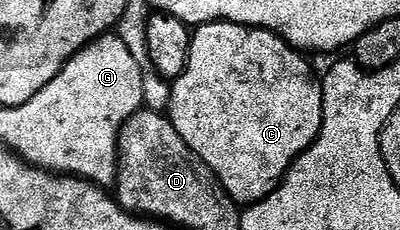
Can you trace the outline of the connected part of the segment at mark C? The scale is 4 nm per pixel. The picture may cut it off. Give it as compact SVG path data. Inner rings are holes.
M227 22L202 24L192 32L186 70L178 79L171 81L172 97L166 112L174 130L178 130L182 142L186 142L192 153L214 173L220 185L226 190L226 194L230 194L230 198L241 206L257 204L260 200L265 200L280 185L292 163L320 137L324 121L324 90L318 76L312 73L311 66L303 59L307 60L297 49L290 47L281 36L275 36L273 32L268 32L264 28L248 28L244 24Z

